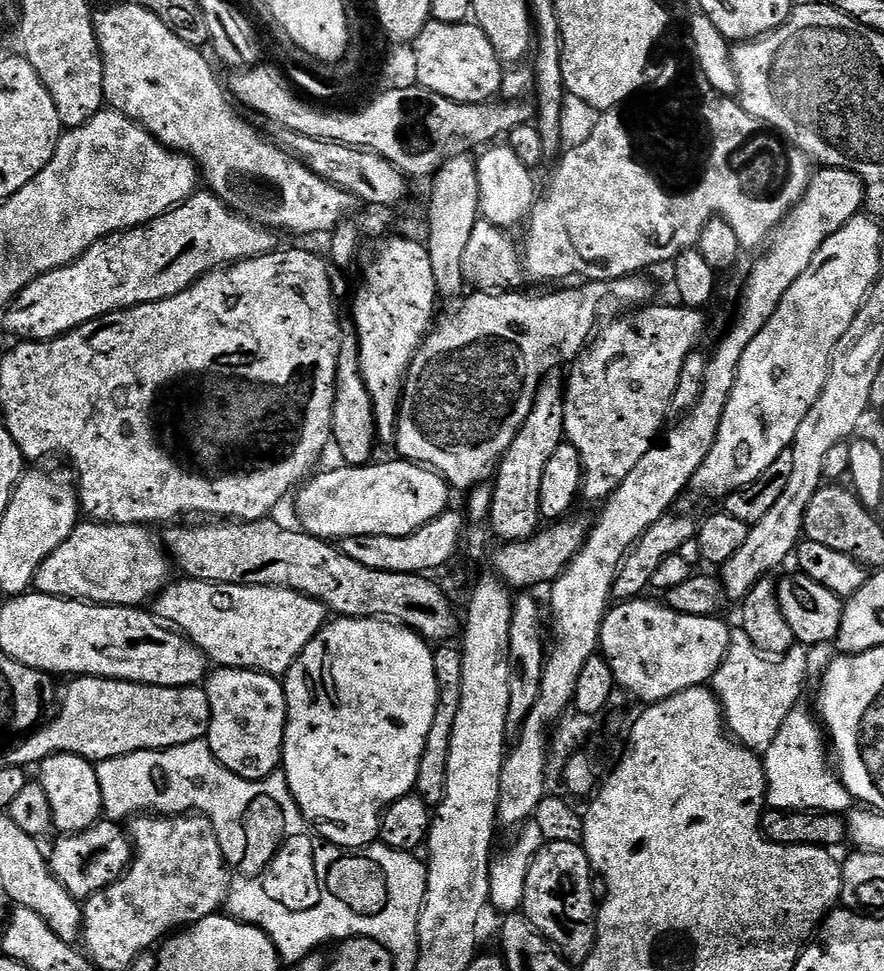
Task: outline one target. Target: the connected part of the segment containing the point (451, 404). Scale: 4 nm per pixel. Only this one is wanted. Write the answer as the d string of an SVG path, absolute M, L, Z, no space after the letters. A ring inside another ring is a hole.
M637 274L635 276L623 276L621 280L609 280L607 282L584 282L584 283L581 283L581 284L584 284L581 286L581 288L568 288L565 290L565 292L552 292L549 294L549 296L540 296L540 297L523 296L522 294L523 291L520 291L520 290L504 290L501 292L482 292L482 291L476 290L471 293L473 296L471 296L471 294L465 295L463 299L459 301L459 304L460 303L461 304L460 304L460 309L458 309L457 312L448 312L445 314L444 317L442 317L443 315L441 315L439 319L437 319L435 323L433 323L428 335L425 336L424 338L424 343L420 345L420 348L416 352L416 357L412 359L412 365L408 368L408 375L406 377L406 388L407 388L407 391L408 391L408 388L410 391L412 391L412 404L408 404L408 402L401 403L398 409L400 417L396 425L396 434L394 437L394 445L396 444L397 450L400 451L397 453L399 453L399 455L403 457L403 459L405 460L410 460L417 464L425 465L439 472L440 475L443 476L444 479L448 481L449 485L451 485L453 489L464 488L464 490L471 490L476 485L483 485L485 481L487 481L489 477L491 477L493 473L496 472L501 458L503 458L504 455L506 454L506 450L508 449L510 444L514 442L516 435L518 435L520 432L521 426L524 425L524 423L526 422L528 418L530 418L530 410L532 409L532 407L534 406L536 402L536 395L538 394L538 390L540 389L540 382L546 372L546 369L544 369L544 359L546 359L547 356L551 354L552 344L556 348L564 348L564 352L566 355L568 355L568 358L575 357L577 353L579 353L581 349L585 347L585 344L589 341L589 338L593 335L593 333L597 331L598 323L596 324L596 319L599 318L600 312L606 311L607 308L611 306L611 304L613 304L613 306L616 308L624 308L620 310L632 310L632 309L635 309L637 306L647 305L649 301L653 299L653 297L651 298L651 296L655 294L656 288L654 285L651 284L650 281L647 280L646 277L647 275Z

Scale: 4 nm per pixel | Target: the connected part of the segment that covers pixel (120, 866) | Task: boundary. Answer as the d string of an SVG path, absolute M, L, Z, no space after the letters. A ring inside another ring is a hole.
M101 818L86 830L61 835L52 852L50 848L52 872L66 886L66 890L70 890L75 900L86 902L93 892L122 879L125 870L132 865L132 837L125 829L123 832L120 828L123 827L117 821Z

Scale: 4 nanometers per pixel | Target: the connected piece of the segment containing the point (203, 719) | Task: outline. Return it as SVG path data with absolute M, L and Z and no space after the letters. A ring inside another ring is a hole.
M78 676L69 679L67 684L68 689L65 692L63 689L54 719L37 728L18 747L7 753L7 763L39 766L42 761L55 756L57 752L85 756L87 760L99 762L129 756L135 752L182 746L186 742L203 740L208 735L210 698L204 693L203 687L171 688L153 684L135 684L129 680L111 680L105 676Z

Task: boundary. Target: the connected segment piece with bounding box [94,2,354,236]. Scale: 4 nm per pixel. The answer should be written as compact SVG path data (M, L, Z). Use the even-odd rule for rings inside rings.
M132 2L116 4L101 12L99 9L94 23L104 63L105 105L113 112L129 116L135 124L141 124L159 144L166 145L173 152L191 156L203 179L204 176L208 179L207 187L235 212L241 212L265 228L281 233L297 232L300 236L312 236L315 232L331 233L351 213L348 212L354 205L351 193L343 192L338 186L320 178L287 147L271 144L232 109L233 101L225 85L224 88L220 85L211 62L200 53L203 51L197 45L185 42L179 31L163 16L156 16L140 3Z

